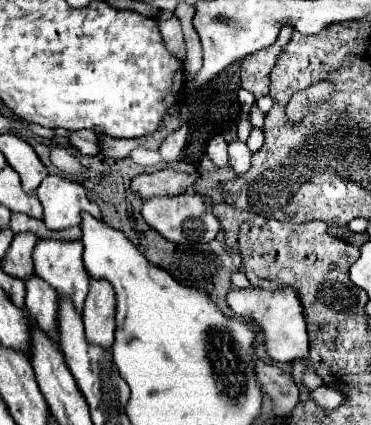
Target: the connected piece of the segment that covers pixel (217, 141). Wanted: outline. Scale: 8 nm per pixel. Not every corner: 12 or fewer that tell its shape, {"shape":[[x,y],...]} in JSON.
{"shape":[[215,136],[207,154],[215,166],[227,166],[227,142]]}

